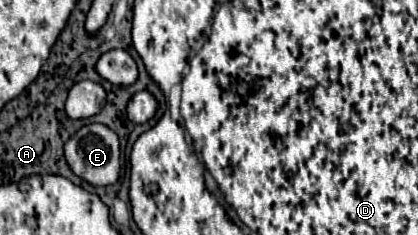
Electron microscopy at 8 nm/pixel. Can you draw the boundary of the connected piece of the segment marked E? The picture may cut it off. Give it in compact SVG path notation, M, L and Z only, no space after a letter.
M88 123L82 129L78 129L74 133L74 137L68 139L68 143L64 145L64 157L66 157L66 163L70 165L72 173L78 175L80 179L88 181L90 185L106 187L106 185L114 185L118 181L120 141L118 141L118 135L102 123Z

